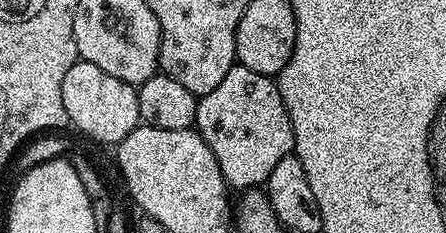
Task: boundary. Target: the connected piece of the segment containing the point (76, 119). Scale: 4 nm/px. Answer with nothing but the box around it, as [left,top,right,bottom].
[62,60,140,142]

